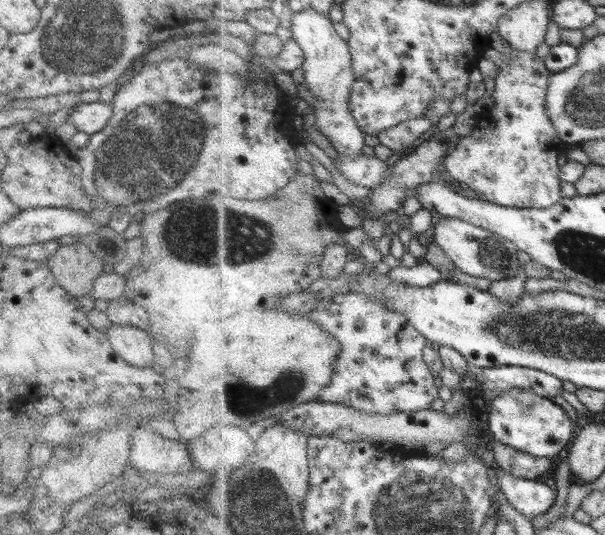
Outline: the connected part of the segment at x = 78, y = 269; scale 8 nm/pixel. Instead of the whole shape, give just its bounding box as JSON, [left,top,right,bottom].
[47,242,104,297]

